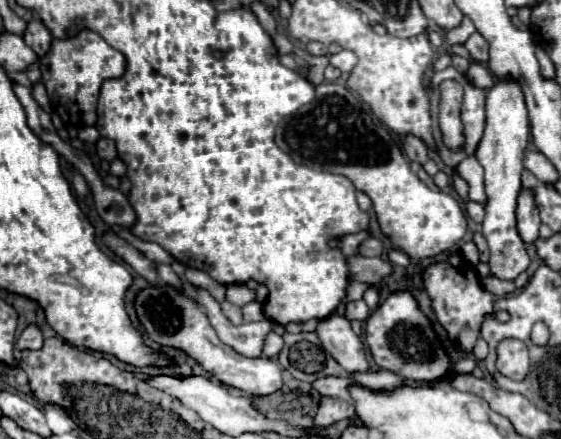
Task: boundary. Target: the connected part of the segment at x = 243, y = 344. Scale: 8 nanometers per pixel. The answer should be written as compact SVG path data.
M197 289L197 303L205 307L213 329L217 331L219 339L225 345L231 345L239 355L253 357L253 359L261 357L265 339L273 331L271 321L255 321L255 323L243 323L243 325L235 327L223 315L219 303L203 289Z

